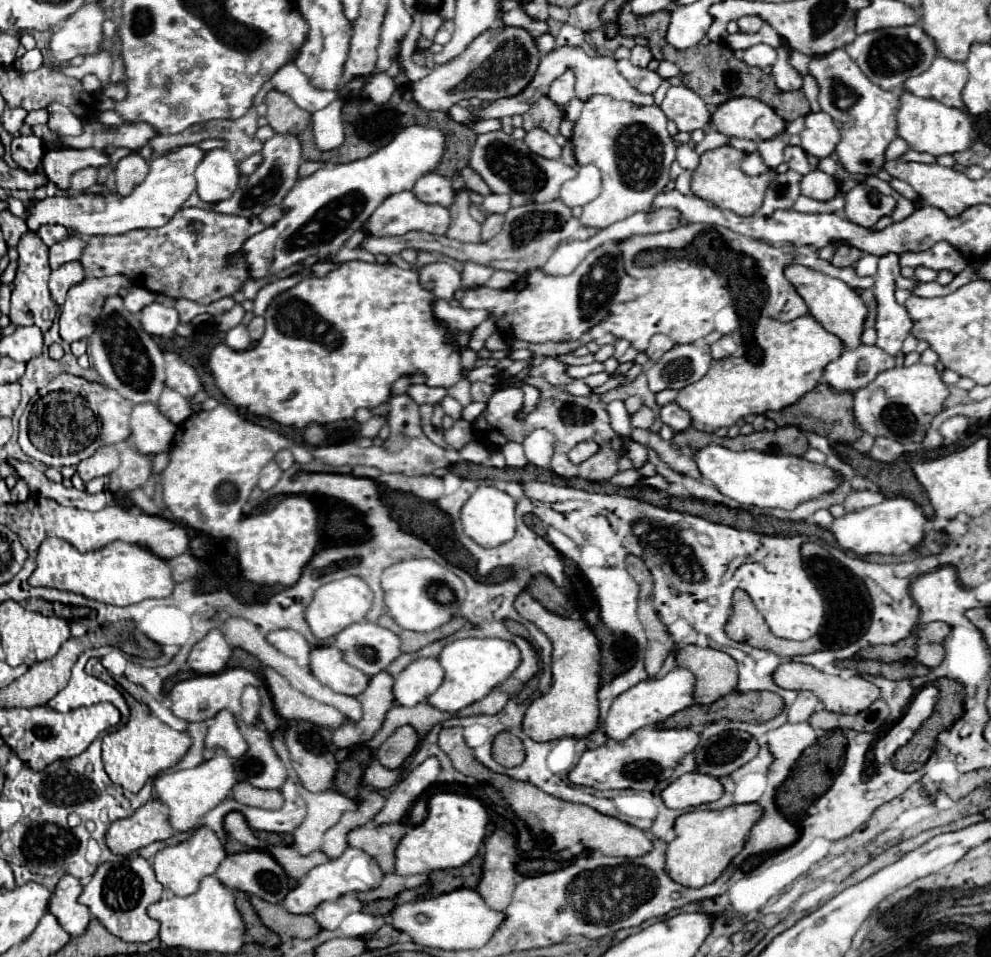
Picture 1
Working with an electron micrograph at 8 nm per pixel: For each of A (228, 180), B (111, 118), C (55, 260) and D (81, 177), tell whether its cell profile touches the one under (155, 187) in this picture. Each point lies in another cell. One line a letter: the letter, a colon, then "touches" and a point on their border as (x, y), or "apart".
A: touches (195, 169)
B: apart
C: touches (79, 234)
D: touches (81, 192)

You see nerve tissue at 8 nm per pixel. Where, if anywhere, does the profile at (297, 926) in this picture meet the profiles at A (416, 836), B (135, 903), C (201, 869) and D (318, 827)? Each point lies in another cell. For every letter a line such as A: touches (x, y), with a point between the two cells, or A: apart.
A: apart
B: apart
C: apart
D: apart

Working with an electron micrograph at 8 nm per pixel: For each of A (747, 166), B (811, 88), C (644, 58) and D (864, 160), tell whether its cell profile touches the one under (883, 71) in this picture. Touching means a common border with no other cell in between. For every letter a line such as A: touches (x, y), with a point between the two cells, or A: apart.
A: apart
B: apart
C: apart
D: touches (866, 75)

